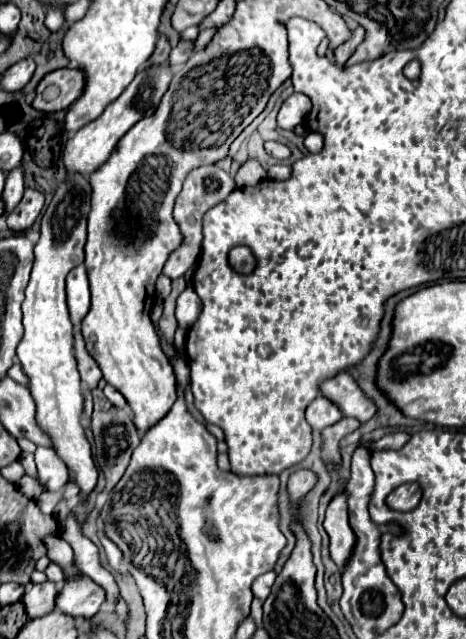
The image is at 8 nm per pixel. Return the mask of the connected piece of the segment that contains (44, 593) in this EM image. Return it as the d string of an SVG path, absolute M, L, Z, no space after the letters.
M50 580L30 586L22 598L26 604L28 616L40 618L40 616L46 616L48 612L52 612L56 606L56 596L58 596L58 588Z

